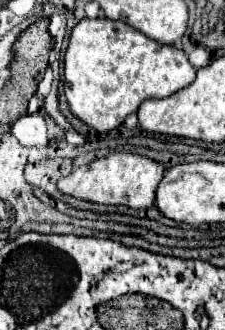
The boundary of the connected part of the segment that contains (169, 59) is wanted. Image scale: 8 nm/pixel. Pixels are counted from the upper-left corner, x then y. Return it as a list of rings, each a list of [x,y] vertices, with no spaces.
[[[82,19],[70,33],[68,49],[64,55],[64,95],[68,101],[68,109],[74,117],[78,117],[88,127],[106,133],[124,123],[130,113],[136,113],[140,103],[148,97],[170,97],[172,93],[190,85],[196,77],[196,69],[190,65],[184,51],[162,45],[146,35],[138,33],[130,25],[122,21],[110,19]]]

